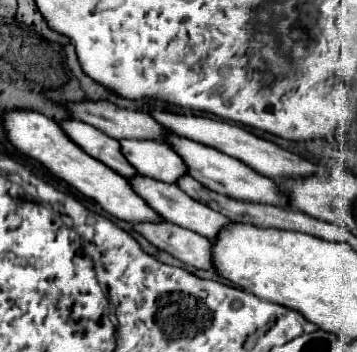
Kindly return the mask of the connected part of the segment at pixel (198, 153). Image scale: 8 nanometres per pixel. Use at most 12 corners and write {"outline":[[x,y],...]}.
{"outline":[[165,134],[193,176],[237,200],[287,206],[271,178],[227,154]]}

